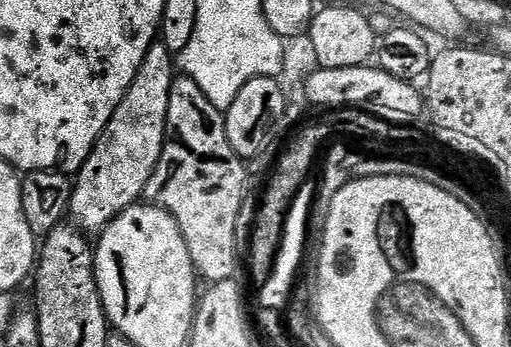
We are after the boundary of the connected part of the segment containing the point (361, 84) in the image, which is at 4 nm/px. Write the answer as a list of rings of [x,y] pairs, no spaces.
[[[319,66],[306,80],[304,100],[305,103],[315,104],[318,108],[330,108],[329,110],[369,106],[379,113],[402,118],[398,116],[418,116],[421,112],[423,115],[424,96],[419,89],[417,92],[414,88],[417,87],[411,81],[396,78],[377,66],[361,68],[324,68]]]

